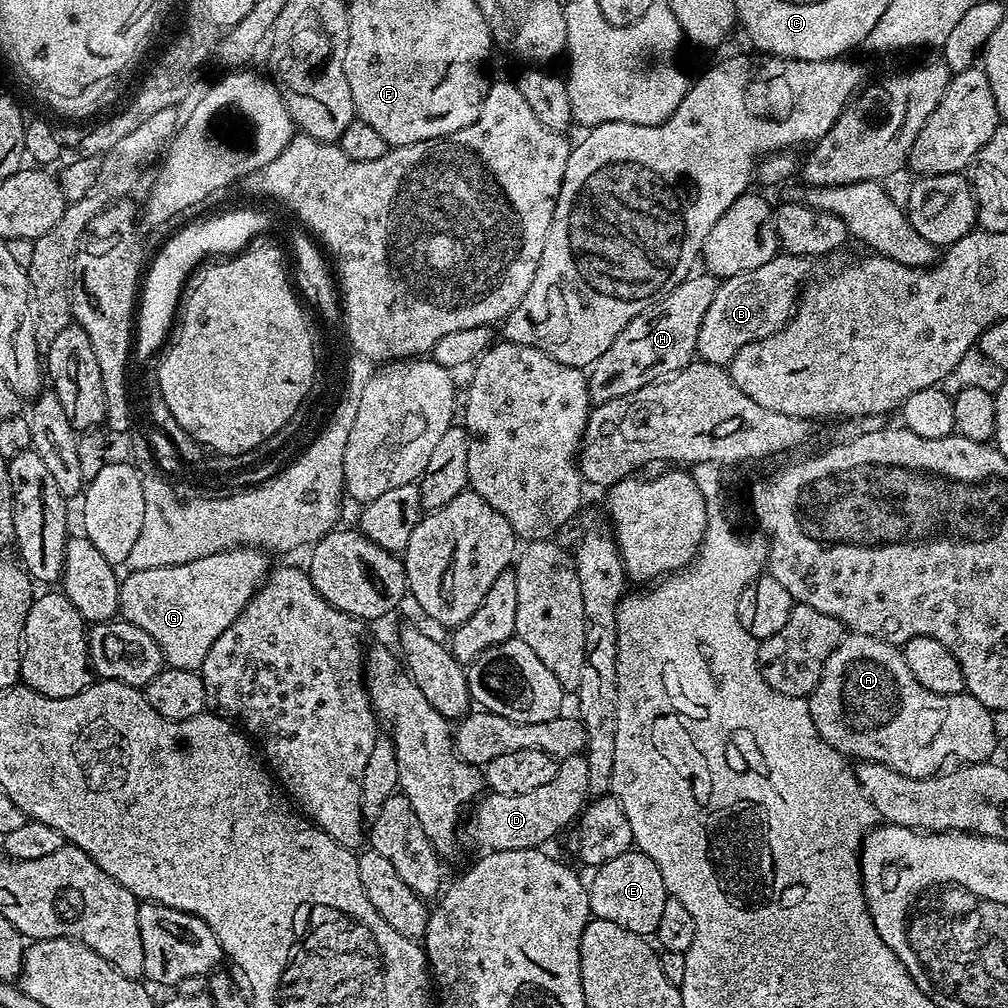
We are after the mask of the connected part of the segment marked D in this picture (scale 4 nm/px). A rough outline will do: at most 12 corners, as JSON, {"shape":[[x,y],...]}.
{"shape":[[589,761],[557,763],[527,794],[481,795],[466,820],[484,852],[547,845],[589,803]]}

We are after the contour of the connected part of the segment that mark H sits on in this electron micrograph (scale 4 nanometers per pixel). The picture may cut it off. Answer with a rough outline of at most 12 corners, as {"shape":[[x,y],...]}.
{"shape":[[688,275],[587,373],[593,405],[692,363],[717,277]]}

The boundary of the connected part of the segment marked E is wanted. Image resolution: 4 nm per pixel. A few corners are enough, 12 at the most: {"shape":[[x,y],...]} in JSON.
{"shape":[[639,850],[587,885],[592,916],[655,937],[670,898]]}

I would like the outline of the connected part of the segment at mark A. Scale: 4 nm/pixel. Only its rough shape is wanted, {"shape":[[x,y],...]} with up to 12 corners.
{"shape":[[854,632],[806,699],[846,758],[910,778],[983,764],[992,713]]}

